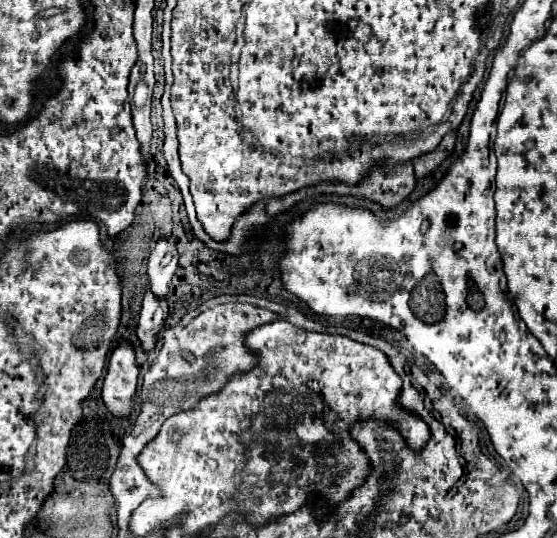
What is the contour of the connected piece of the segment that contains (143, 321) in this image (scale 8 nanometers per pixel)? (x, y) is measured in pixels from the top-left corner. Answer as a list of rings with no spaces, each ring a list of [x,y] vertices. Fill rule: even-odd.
[[[148,287],[142,299],[142,309],[138,317],[138,339],[142,341],[142,349],[150,351],[156,345],[156,333],[162,329],[162,321],[168,315],[168,301],[156,299],[154,291]]]

